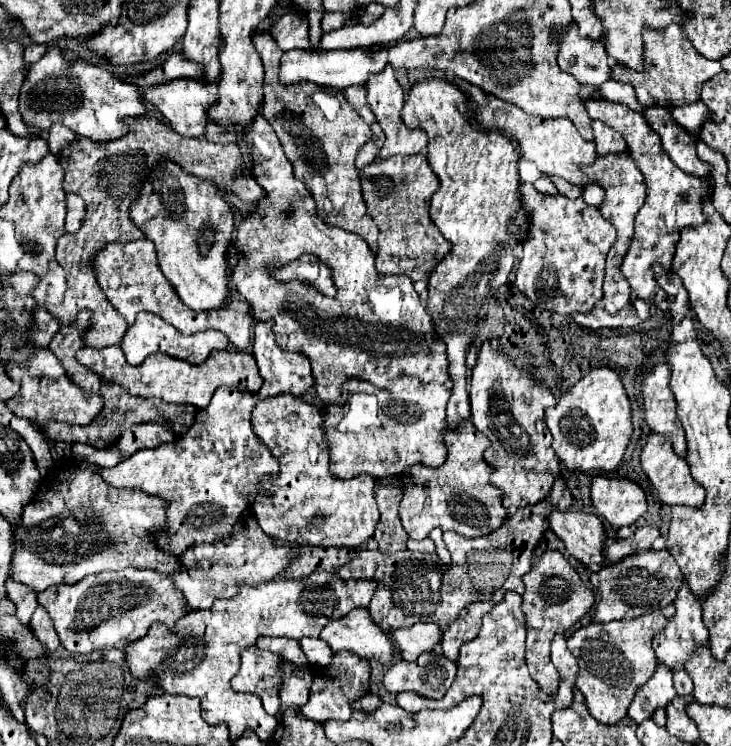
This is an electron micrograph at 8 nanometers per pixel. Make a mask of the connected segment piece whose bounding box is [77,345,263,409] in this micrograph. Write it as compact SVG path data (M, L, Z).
M119 345L115 347L105 347L105 349L93 349L93 347L83 347L77 353L77 361L107 379L109 383L121 385L129 395L143 397L143 399L163 399L167 403L191 403L199 409L205 409L207 403L211 401L213 393L221 385L235 385L239 389L247 391L259 391L263 377L259 375L255 357L249 355L247 351L239 349L223 349L223 351L213 351L209 359L201 365L191 365L187 361L167 357L163 353L149 355L139 367L133 367L125 361L125 355Z

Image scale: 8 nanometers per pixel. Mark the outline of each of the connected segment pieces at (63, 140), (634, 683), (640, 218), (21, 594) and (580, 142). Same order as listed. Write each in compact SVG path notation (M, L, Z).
M53 125L49 131L51 131L51 133L47 135L47 141L49 141L51 153L59 153L69 141L73 141L73 139L77 137L77 135L75 135L71 129L67 129L65 125Z
M651 611L631 621L589 623L567 637L567 647L579 663L575 679L577 689L583 693L589 713L605 725L613 725L627 717L627 707L635 697L639 685L643 685L655 671L655 653L651 639L667 625L661 611Z
M589 99L585 103L585 107L587 107L587 113L591 119L599 119L623 135L623 139L627 141L631 159L635 161L639 171L643 171L643 177L647 183L647 199L635 217L635 235L633 235L631 247L623 259L621 271L631 285L631 293L635 293L639 299L651 301L657 307L661 307L663 311L667 311L671 299L653 279L651 265L661 263L665 269L669 269L673 255L675 255L675 245L679 241L679 237L669 237L669 235L677 235L679 229L697 227L705 221L705 217L701 213L701 197L709 193L709 185L703 183L699 177L683 173L671 161L671 157L665 153L665 149L661 145L659 135L643 119L643 113L637 113L623 103L613 103L607 99Z
M7 579L5 587L7 587L7 591L9 591L9 597L11 597L13 603L17 605L17 613L15 613L17 619L19 619L25 627L29 627L31 615L33 615L33 611L37 609L37 593L31 591L29 587L21 585L21 583L11 581L11 579Z
M485 93L487 95L487 105L481 107L477 105L475 107L475 117L477 117L477 123L491 131L491 129L499 129L507 135L513 135L517 137L517 143L519 143L519 153L521 157L529 159L531 163L537 165L537 169L545 175L557 175L557 177L563 177L565 181L573 183L573 185L583 185L583 183L589 183L591 179L579 171L579 165L591 165L597 155L595 155L595 143L593 141L587 141L579 135L577 127L569 121L569 119L543 119L543 117L535 117L535 115L529 115L525 113L523 109L491 95L491 93Z

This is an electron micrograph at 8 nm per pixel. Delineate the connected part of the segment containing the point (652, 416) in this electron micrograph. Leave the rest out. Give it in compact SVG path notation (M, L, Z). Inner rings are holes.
M659 363L655 365L645 381L643 381L643 409L645 409L645 421L651 431L665 435L673 441L673 449L679 457L685 457L687 445L685 445L685 433L675 413L675 397L669 389L669 365Z

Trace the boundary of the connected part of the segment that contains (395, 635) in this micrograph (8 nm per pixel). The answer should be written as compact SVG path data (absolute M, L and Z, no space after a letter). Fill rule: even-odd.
M417 623L411 627L399 627L389 631L395 647L399 645L401 659L415 661L421 653L431 651L441 641L441 631L435 623Z

